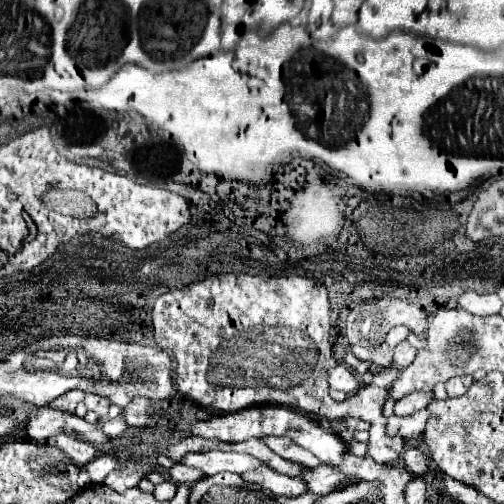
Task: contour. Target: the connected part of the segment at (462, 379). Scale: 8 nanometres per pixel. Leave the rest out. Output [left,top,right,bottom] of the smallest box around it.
[446,376,474,396]

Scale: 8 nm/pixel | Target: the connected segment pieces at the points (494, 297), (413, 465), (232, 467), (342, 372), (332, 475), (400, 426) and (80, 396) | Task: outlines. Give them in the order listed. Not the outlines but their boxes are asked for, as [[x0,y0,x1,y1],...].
[[458,292,502,316],[404,448,430,474],[180,450,262,474],[328,366,360,394],[302,466,348,494],[386,410,428,440],[50,389,84,412]]

